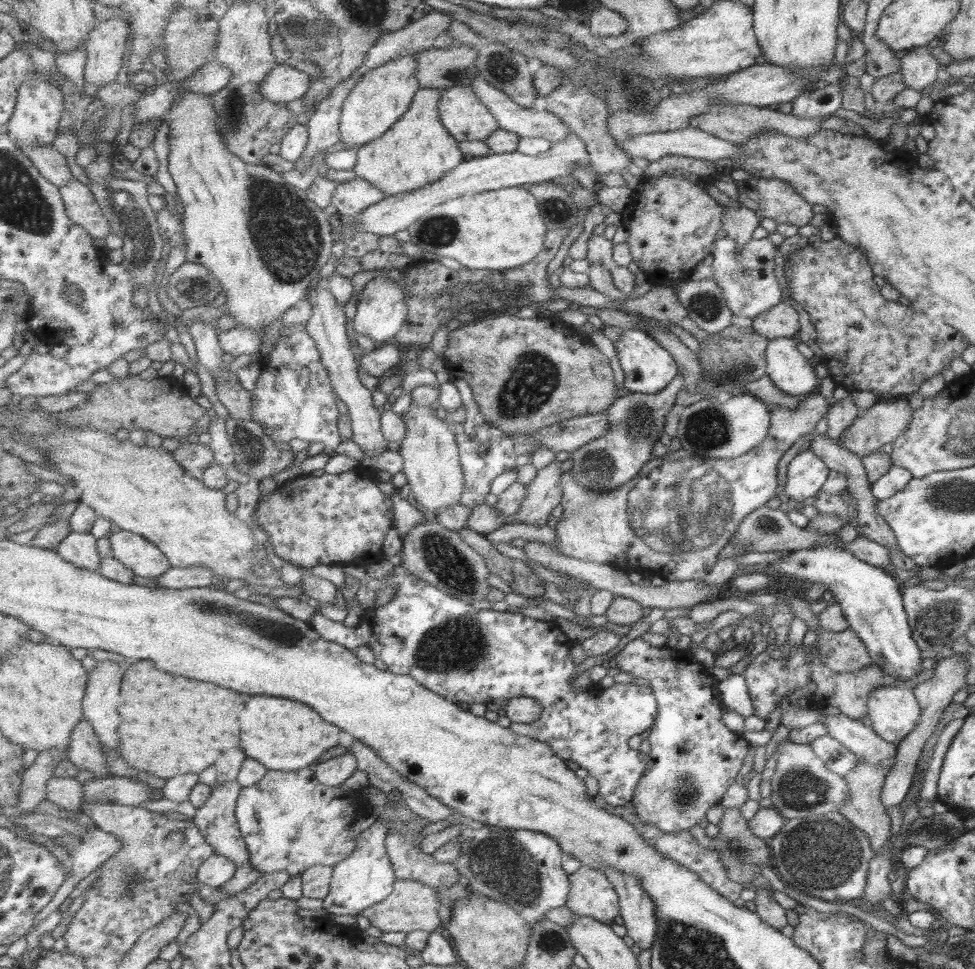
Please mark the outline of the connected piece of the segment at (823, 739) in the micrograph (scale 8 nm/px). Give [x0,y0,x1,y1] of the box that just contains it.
[810,734,860,776]

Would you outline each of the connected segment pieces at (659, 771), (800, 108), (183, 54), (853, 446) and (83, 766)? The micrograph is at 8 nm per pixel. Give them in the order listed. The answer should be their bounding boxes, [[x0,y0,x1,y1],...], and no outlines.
[[617,637,748,834],[792,84,843,118],[165,8,221,80],[843,398,913,457],[68,720,115,779]]

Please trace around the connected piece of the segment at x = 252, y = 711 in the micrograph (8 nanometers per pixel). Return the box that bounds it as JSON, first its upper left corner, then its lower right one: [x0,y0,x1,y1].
[240,696,347,770]

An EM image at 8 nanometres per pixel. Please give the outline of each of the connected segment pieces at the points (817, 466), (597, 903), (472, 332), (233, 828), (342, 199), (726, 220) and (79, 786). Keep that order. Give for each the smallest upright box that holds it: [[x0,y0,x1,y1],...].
[[784,450,829,504],[567,865,621,925],[444,315,619,435],[194,781,252,866],[333,176,386,219],[722,205,759,250],[48,777,85,812]]

